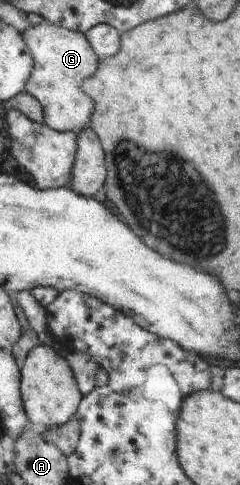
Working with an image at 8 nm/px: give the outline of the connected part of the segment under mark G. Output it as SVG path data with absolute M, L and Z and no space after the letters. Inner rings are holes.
M46 21L28 26L23 32L28 49L32 49L31 56L36 57L36 69L32 68L27 92L40 102L46 125L59 132L73 131L78 135L88 125L95 107L94 99L81 88L84 79L99 69L95 49L85 34Z

